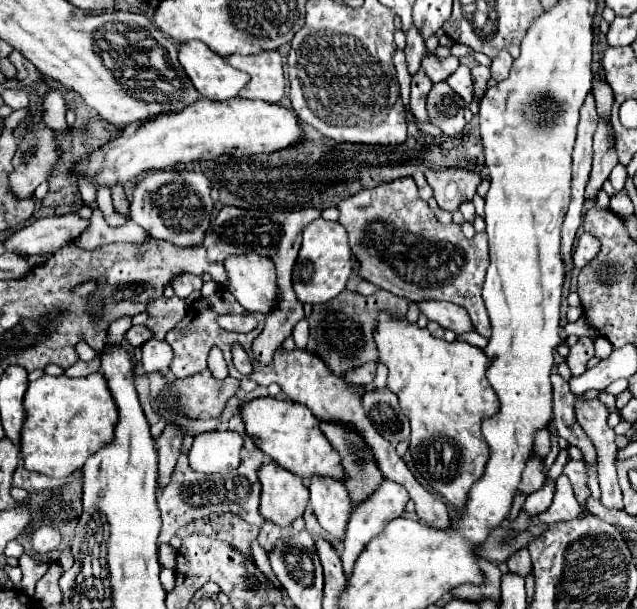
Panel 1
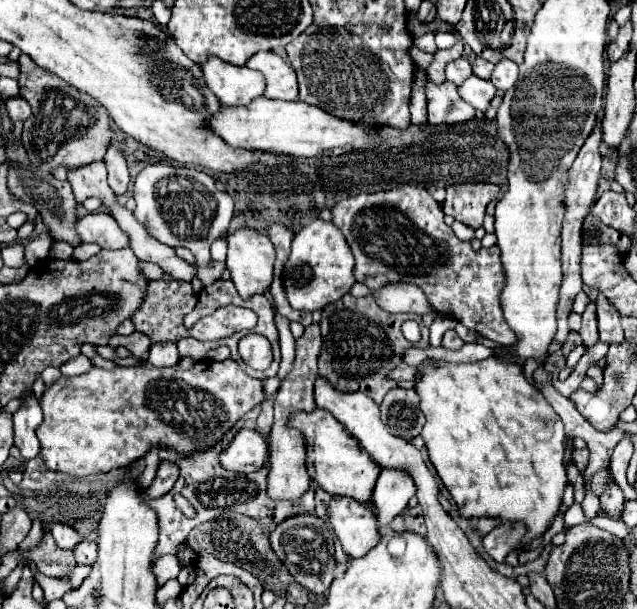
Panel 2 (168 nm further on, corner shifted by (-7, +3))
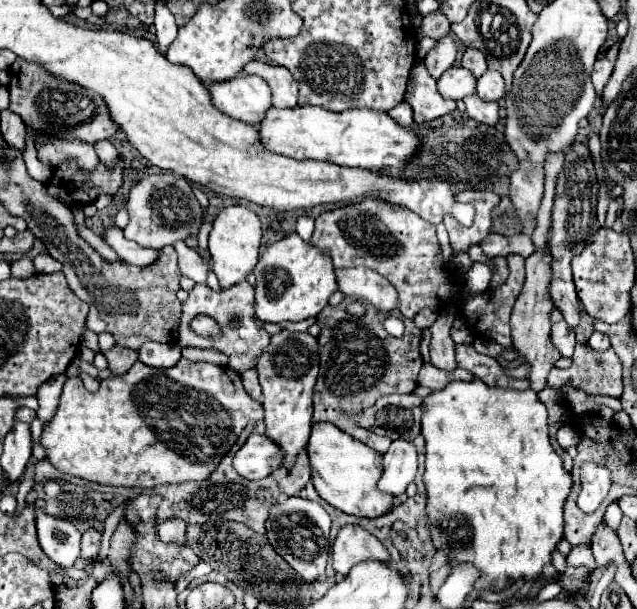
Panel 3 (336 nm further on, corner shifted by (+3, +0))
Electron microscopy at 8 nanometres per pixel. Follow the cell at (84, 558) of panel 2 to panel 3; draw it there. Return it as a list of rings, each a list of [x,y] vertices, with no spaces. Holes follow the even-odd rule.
[[[90,529],[90,531],[86,531],[82,535],[82,553],[80,553],[82,559],[92,559],[98,553],[98,549],[100,549],[100,535],[102,533],[96,531],[96,529]]]

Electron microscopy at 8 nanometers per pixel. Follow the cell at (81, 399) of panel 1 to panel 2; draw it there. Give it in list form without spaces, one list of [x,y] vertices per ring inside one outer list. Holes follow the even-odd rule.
[[[232,358],[224,360],[224,362],[196,362],[192,368],[182,370],[180,366],[174,368],[148,368],[148,366],[134,366],[134,368],[114,368],[114,370],[106,370],[106,368],[92,368],[86,374],[72,378],[66,378],[62,384],[54,384],[50,390],[44,392],[42,398],[42,410],[44,410],[44,422],[38,426],[36,436],[40,440],[40,452],[42,458],[46,462],[46,466],[50,470],[58,470],[58,472],[66,472],[70,476],[90,476],[90,474],[100,474],[100,472],[110,472],[110,470],[118,470],[118,468],[128,468],[132,462],[144,458],[152,448],[158,446],[166,446],[166,448],[174,448],[176,454],[182,456],[192,456],[194,452],[204,452],[208,448],[212,448],[214,444],[218,444],[222,440],[222,436],[254,406],[264,402],[264,392],[262,392],[262,380],[250,378]]]

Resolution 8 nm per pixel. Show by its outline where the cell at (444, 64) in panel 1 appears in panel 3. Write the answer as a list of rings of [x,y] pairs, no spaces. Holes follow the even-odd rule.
[[[452,67],[438,77],[438,91],[448,99],[464,99],[476,91],[476,79],[464,67]]]

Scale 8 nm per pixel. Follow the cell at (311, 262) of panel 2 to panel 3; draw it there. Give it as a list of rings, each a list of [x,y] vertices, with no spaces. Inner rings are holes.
[[[290,233],[272,243],[254,269],[256,275],[256,317],[260,321],[284,323],[316,317],[326,305],[330,295],[338,289],[332,259],[328,259],[312,243],[304,241],[298,233]]]

